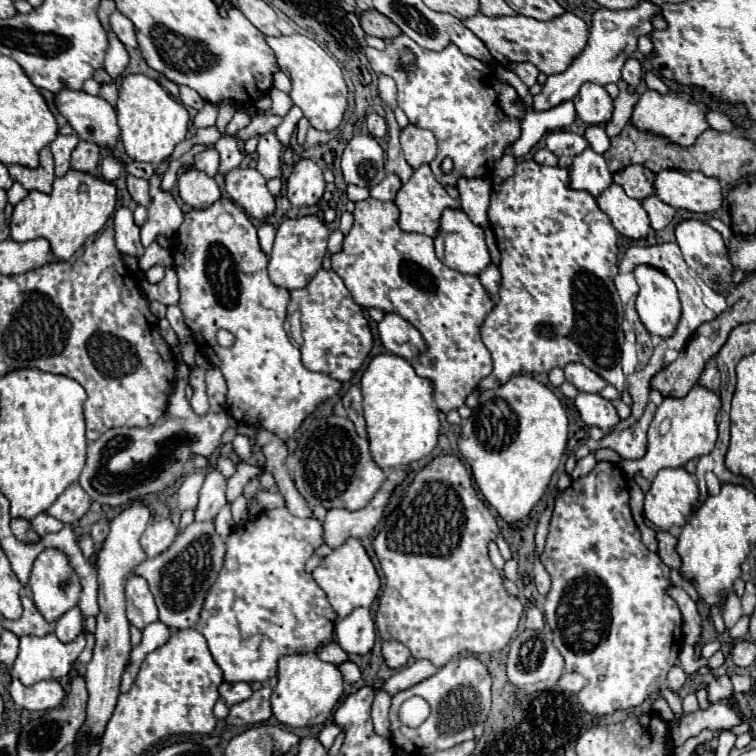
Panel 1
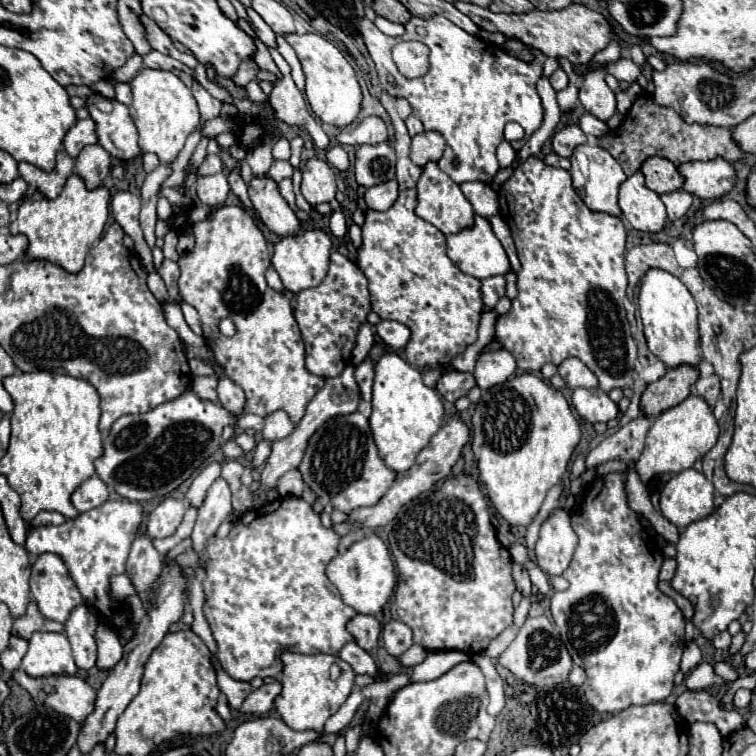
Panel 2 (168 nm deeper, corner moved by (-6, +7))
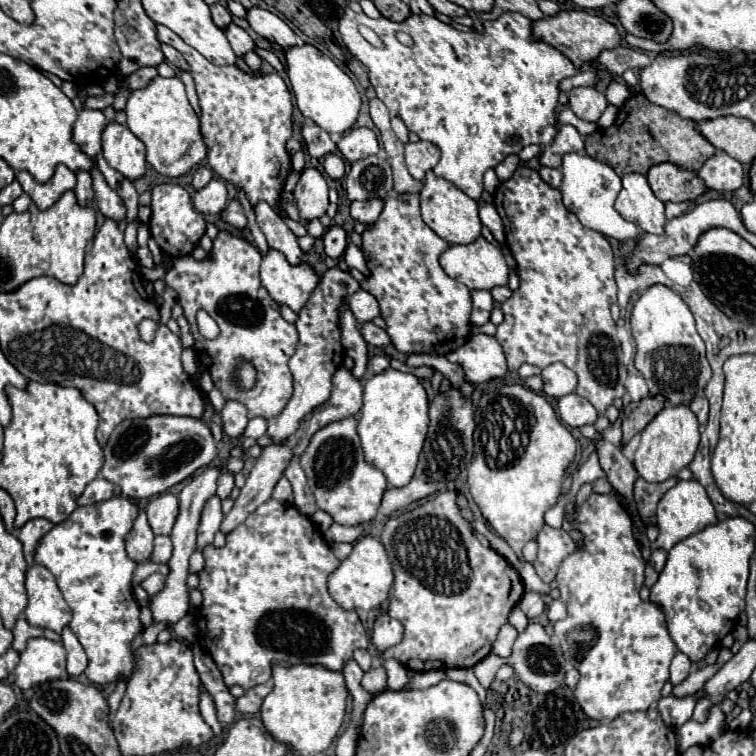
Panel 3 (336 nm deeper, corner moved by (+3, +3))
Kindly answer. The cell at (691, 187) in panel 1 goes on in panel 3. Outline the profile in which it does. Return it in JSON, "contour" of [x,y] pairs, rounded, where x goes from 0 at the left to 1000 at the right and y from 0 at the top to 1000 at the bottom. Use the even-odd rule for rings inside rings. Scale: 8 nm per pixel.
{"contour":[[[950,198],[942,209],[931,214],[931,220],[923,225],[923,233],[934,241],[939,251],[976,251],[984,241],[984,222],[958,198]]]}

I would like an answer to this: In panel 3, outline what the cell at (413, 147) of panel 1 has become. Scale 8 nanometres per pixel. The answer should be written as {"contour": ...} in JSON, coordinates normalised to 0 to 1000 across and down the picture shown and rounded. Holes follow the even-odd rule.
{"contour":[[[540,188],[537,190],[537,220],[550,238],[561,238],[563,228],[571,225],[582,212],[582,198],[571,188]]]}

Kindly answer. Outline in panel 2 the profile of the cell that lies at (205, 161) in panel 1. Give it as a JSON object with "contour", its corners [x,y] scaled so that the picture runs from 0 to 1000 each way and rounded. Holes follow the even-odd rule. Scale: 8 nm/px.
{"contour":[[[274,204],[263,220],[263,230],[271,233],[271,230],[287,230],[287,228],[295,228],[295,212],[287,204]]]}

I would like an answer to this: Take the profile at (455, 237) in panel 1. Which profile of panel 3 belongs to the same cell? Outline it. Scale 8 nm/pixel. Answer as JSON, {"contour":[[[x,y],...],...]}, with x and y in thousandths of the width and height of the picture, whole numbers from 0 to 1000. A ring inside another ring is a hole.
{"contour":[[[640,315],[614,325],[595,325],[582,339],[582,349],[595,368],[616,376],[622,384],[648,384],[672,376],[675,354],[667,336]]]}

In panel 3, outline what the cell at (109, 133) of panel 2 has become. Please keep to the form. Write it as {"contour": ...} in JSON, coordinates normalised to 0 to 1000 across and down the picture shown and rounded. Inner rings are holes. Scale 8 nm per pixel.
{"contour":[[[143,164],[135,177],[135,204],[143,217],[169,238],[183,238],[193,228],[190,190],[159,164]]]}

